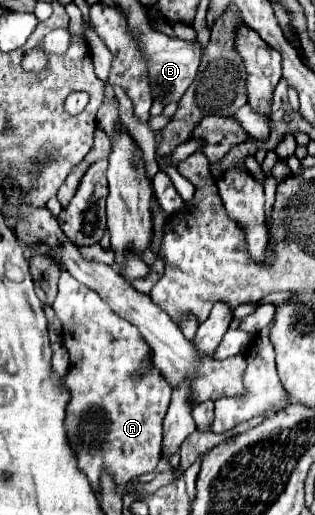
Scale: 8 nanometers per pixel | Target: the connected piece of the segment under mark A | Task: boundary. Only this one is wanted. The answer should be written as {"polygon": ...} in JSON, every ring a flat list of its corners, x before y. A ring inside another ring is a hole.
{"polygon":[[64,270,52,308,62,322,62,344,70,354,70,370,64,380,70,392,66,432,78,468,88,476,96,494,100,494,102,470,114,478,116,486,154,472,160,462,162,420,172,388,154,366,148,366,146,340,128,320,116,316,96,290,86,288]]}

